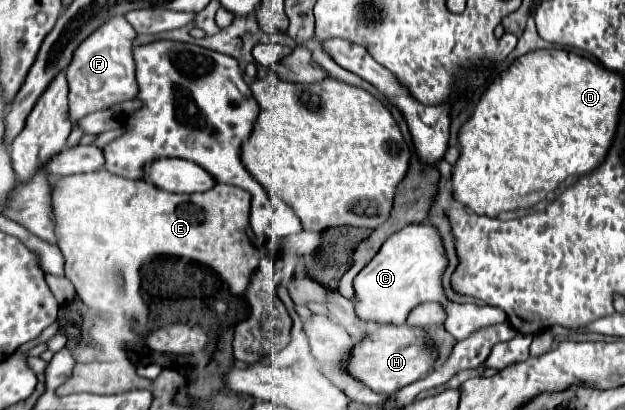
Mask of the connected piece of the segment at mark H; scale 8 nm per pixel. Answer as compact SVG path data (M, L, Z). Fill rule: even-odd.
M372 326L364 338L350 350L344 370L378 394L394 394L396 390L426 376L434 366L434 350L426 342L424 332L412 326Z

